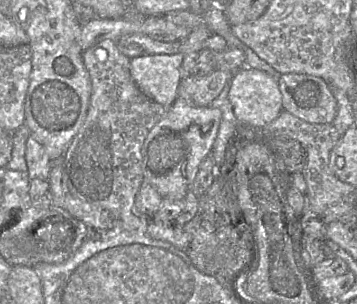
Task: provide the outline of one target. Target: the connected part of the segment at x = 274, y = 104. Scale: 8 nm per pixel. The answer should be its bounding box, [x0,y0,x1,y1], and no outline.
[228,67,283,129]

